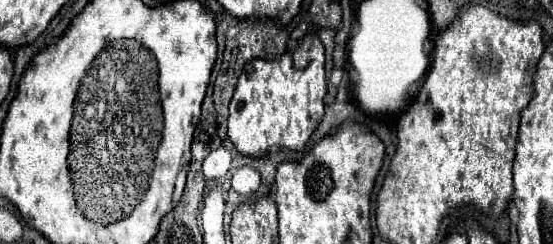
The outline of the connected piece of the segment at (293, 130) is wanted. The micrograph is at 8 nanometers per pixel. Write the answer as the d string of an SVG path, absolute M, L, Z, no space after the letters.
M317 35L299 41L297 51L245 65L229 105L229 139L243 157L259 159L273 149L303 151L323 119L325 49Z

